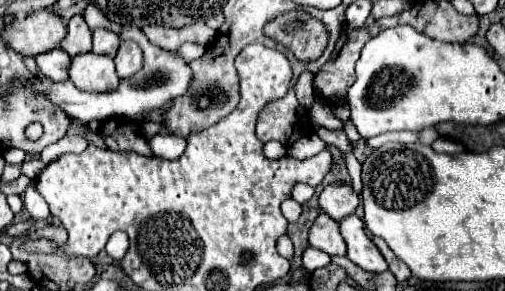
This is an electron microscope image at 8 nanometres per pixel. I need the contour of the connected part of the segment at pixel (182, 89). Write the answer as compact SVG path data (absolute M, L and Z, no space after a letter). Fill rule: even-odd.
M134 25L122 27L120 37L122 39L132 39L132 41L136 41L142 47L142 51L144 51L144 67L134 77L122 79L116 91L110 91L110 93L88 93L88 91L76 89L72 81L54 83L54 81L48 81L48 77L44 77L44 75L38 75L32 81L32 87L36 91L42 91L56 105L60 105L70 117L80 119L82 123L90 123L92 119L104 121L108 117L130 117L130 119L142 121L142 115L146 111L162 109L174 97L186 93L188 83L190 83L190 77L192 77L192 71L190 71L190 67L188 67L188 63L184 59L180 59L174 53L168 53L168 51L152 45L148 41L148 37L138 27L134 27Z

